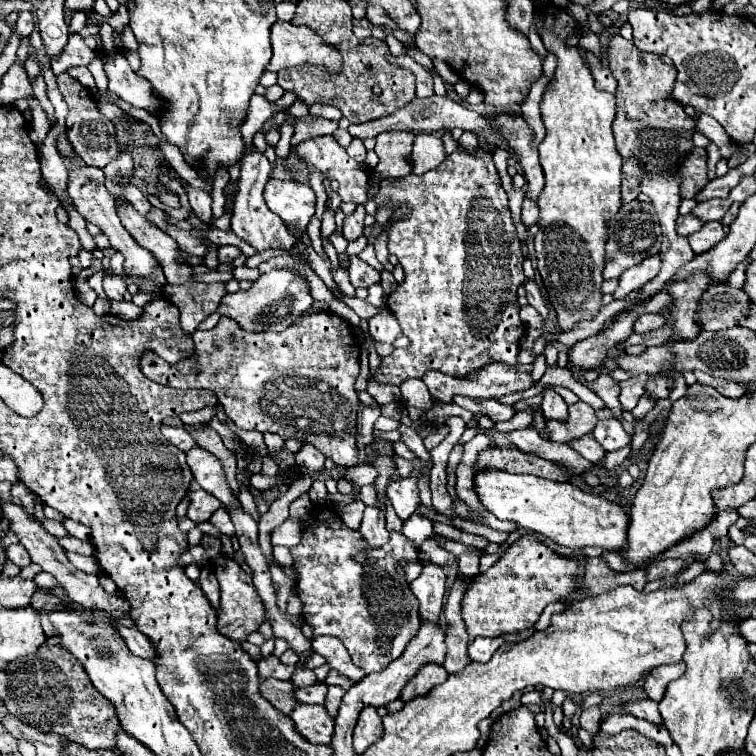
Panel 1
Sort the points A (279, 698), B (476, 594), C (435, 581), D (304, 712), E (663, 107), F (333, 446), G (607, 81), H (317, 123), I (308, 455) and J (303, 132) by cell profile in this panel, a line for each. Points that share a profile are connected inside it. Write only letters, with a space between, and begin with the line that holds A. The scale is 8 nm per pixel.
A
B
C
D
E
F
G
H J
I

